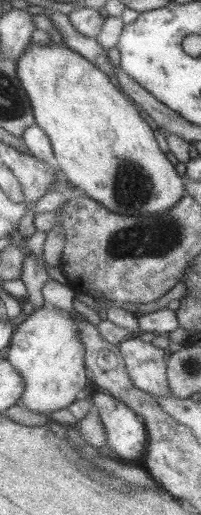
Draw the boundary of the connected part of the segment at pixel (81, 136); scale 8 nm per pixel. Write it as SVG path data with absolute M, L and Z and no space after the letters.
M49 42L45 45L32 43L21 57L18 57L16 61L17 75L19 82L23 86L23 90L27 92L27 96L30 99L31 106L33 107L35 124L39 124L41 129L44 129L44 133L49 137L52 144L54 156L56 157L57 166L61 168L64 175L68 177L69 181L79 186L87 196L97 203L101 203L109 211L117 213L117 215L125 217L137 217L139 215L161 215L161 213L167 213L169 209L173 209L177 205L177 201L181 199L181 196L185 195L185 176L181 176L176 167L167 159L165 153L161 151L159 145L155 139L155 131L147 124L147 121L139 115L139 111L135 109L134 103L125 95L123 91L117 89L113 83L111 83L111 76L105 74L101 69L98 69L94 63L91 63L88 59L85 59L79 52L73 51L66 45Z

